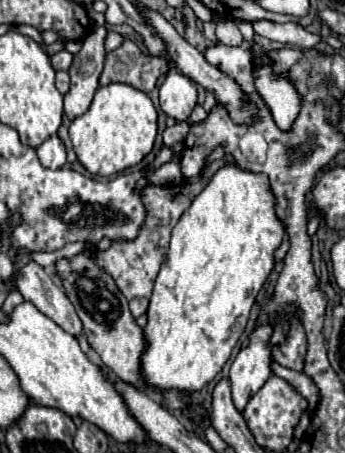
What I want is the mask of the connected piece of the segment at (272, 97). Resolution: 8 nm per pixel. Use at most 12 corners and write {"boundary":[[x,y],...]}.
{"boundary":[[239,21],[253,53],[253,83],[281,131],[301,113],[293,81],[275,73],[271,57],[255,43],[253,23]]}

